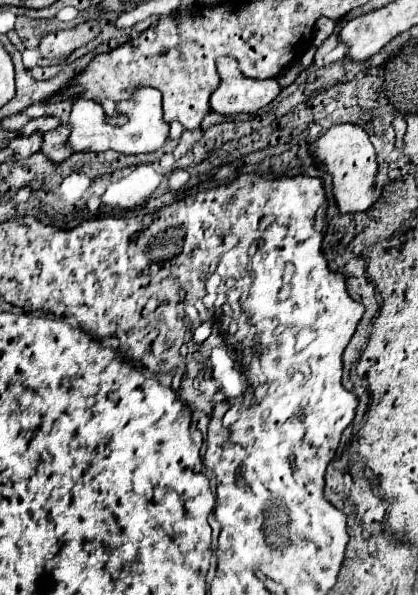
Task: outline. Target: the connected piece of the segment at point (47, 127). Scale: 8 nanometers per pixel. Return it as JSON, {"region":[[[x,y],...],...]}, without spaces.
{"region":[[[39,117],[39,119],[31,119],[21,131],[19,131],[19,137],[31,137],[35,133],[47,133],[47,131],[53,131],[59,127],[59,119],[55,117]]]}

